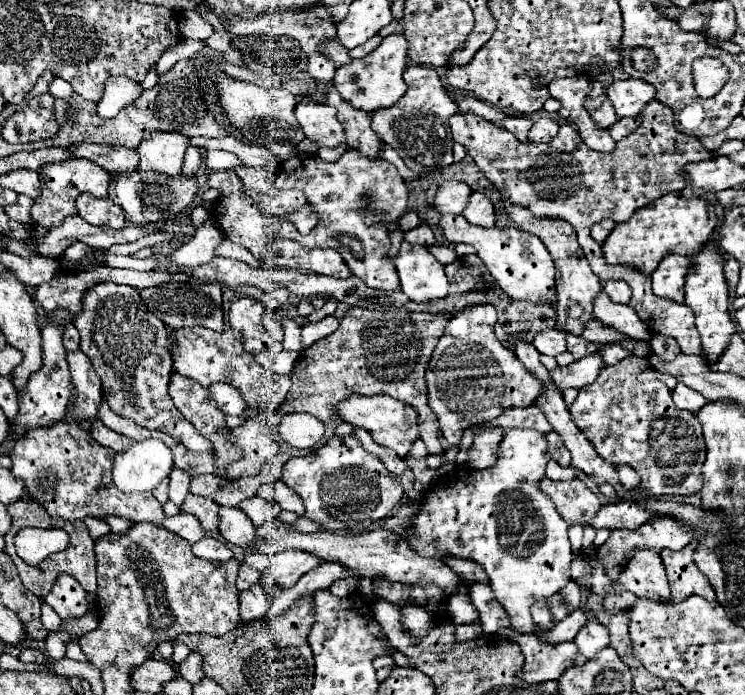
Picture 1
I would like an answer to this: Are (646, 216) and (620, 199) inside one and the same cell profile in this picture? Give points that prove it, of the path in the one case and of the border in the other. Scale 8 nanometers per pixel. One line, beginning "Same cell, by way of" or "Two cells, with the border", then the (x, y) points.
Two cells, with the border (615, 222), (627, 221), (636, 209), (649, 205), (652, 201), (657, 200), (658, 197), (662, 197), (662, 195), (680, 192)

